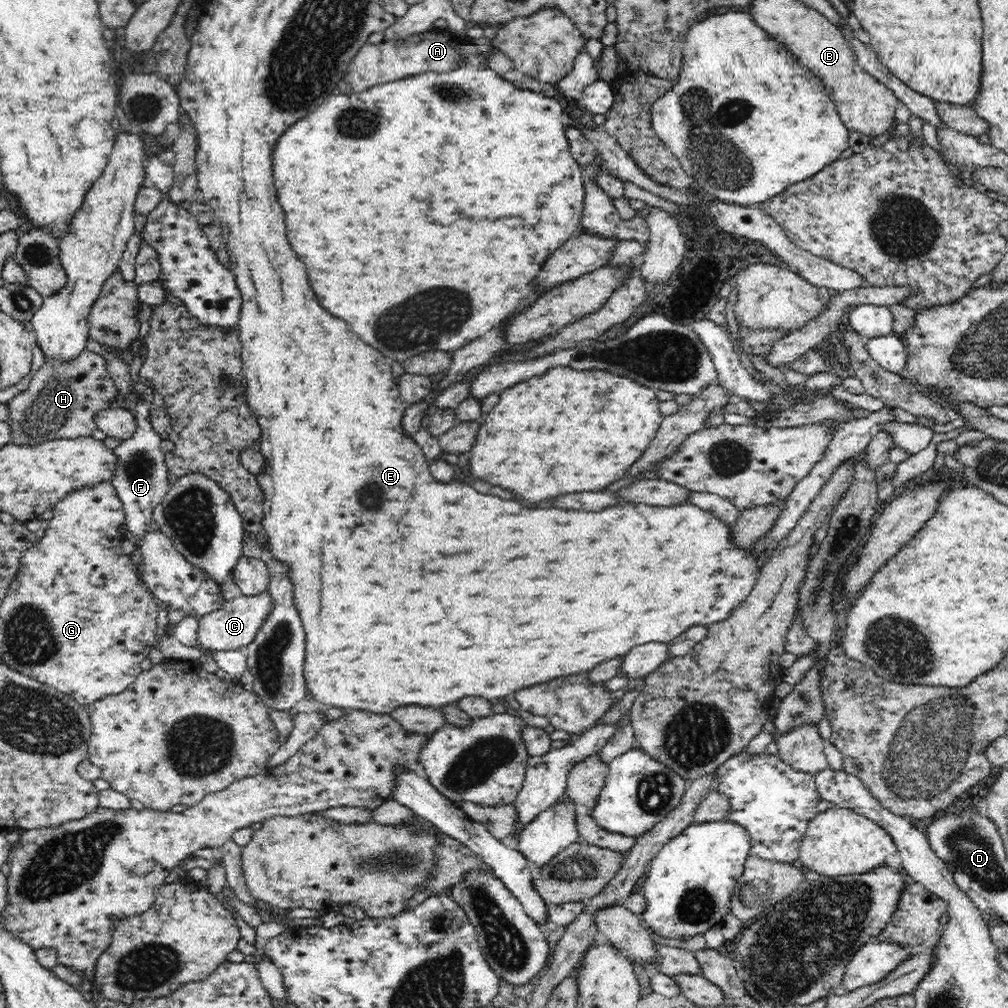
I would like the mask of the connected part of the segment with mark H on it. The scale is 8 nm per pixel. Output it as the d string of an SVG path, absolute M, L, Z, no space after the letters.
M88 348L70 362L48 360L35 372L28 388L8 402L8 420L4 423L8 423L10 427L10 442L17 445L35 445L60 438L90 437L90 433L97 429L94 415L108 407L114 407L111 402L117 394L114 381L106 370L106 361Z

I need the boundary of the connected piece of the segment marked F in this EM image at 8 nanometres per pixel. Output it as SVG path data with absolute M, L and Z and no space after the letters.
M150 399L136 402L135 414L137 427L134 434L114 448L113 455L117 458L117 467L110 476L110 483L115 488L125 512L125 522L136 542L148 532L148 526L153 521L154 507L162 502L166 496L170 482L168 482L166 453L162 452L163 438L151 427L149 423L149 410L152 409Z

